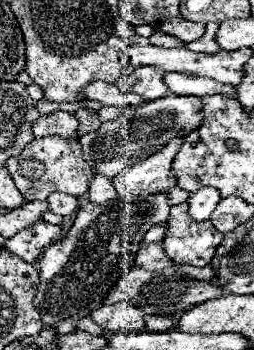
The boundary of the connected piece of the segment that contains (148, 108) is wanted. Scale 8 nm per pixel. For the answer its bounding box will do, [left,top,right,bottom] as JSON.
[79,92,203,178]

